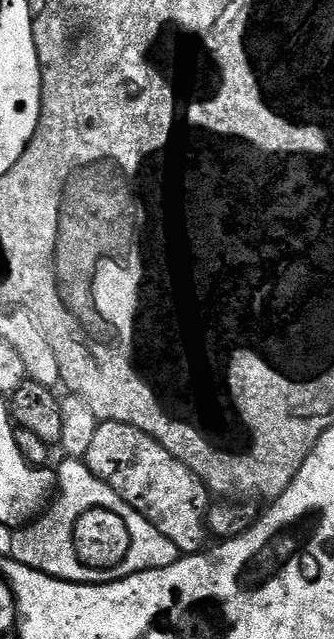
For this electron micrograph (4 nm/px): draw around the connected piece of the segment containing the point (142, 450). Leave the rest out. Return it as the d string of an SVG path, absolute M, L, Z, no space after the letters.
M101 422L94 433L86 464L184 555L195 555L205 550L204 542L210 539L210 492L186 464L164 448L160 440L125 423Z

